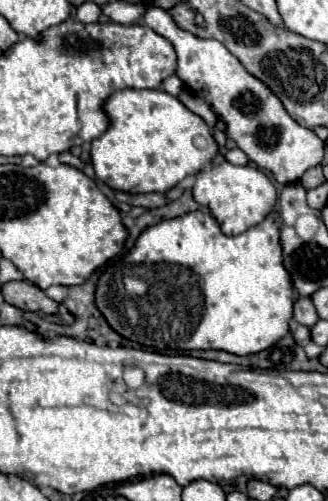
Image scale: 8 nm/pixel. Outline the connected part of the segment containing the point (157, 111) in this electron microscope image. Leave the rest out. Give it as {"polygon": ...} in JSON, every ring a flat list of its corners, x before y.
{"polygon":[[119,90,109,96,105,102,105,112,109,116,109,128,105,134,93,140,91,144,91,164,101,182,115,190,123,190,129,194,141,192,167,192,177,186,185,176,193,176,203,170,219,152,219,146,211,134,207,122,193,114,179,98,163,92,163,90]]}

